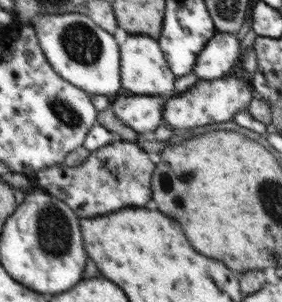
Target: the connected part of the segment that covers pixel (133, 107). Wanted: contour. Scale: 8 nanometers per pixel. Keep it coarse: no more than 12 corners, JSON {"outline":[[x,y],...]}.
{"outline":[[120,93],[115,115],[138,133],[165,126],[160,96]]}

